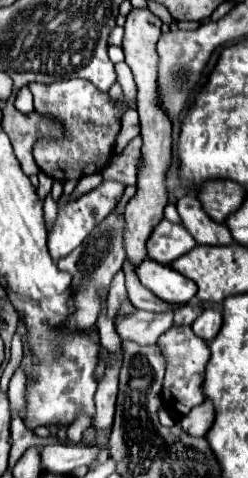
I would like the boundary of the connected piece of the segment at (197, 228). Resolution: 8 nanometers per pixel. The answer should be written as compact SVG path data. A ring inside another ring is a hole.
M188 193L176 203L176 209L182 217L182 225L200 245L230 245L232 233L224 223L216 223L202 209L196 193Z

